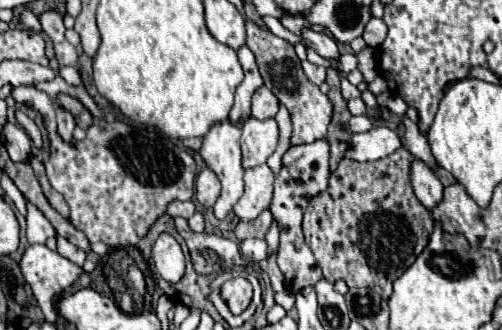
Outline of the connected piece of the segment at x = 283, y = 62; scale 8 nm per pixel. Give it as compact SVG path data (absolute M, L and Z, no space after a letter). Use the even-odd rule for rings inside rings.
M247 21L247 47L253 51L253 55L257 59L259 73L261 73L265 85L275 93L275 97L287 107L287 111L291 115L291 123L293 123L291 143L313 143L317 139L323 139L327 135L327 127L331 123L333 105L331 105L329 97L323 95L319 91L319 87L313 85L305 77L305 73L301 69L301 59L295 55L293 45L279 39L271 31L259 27L257 23Z

